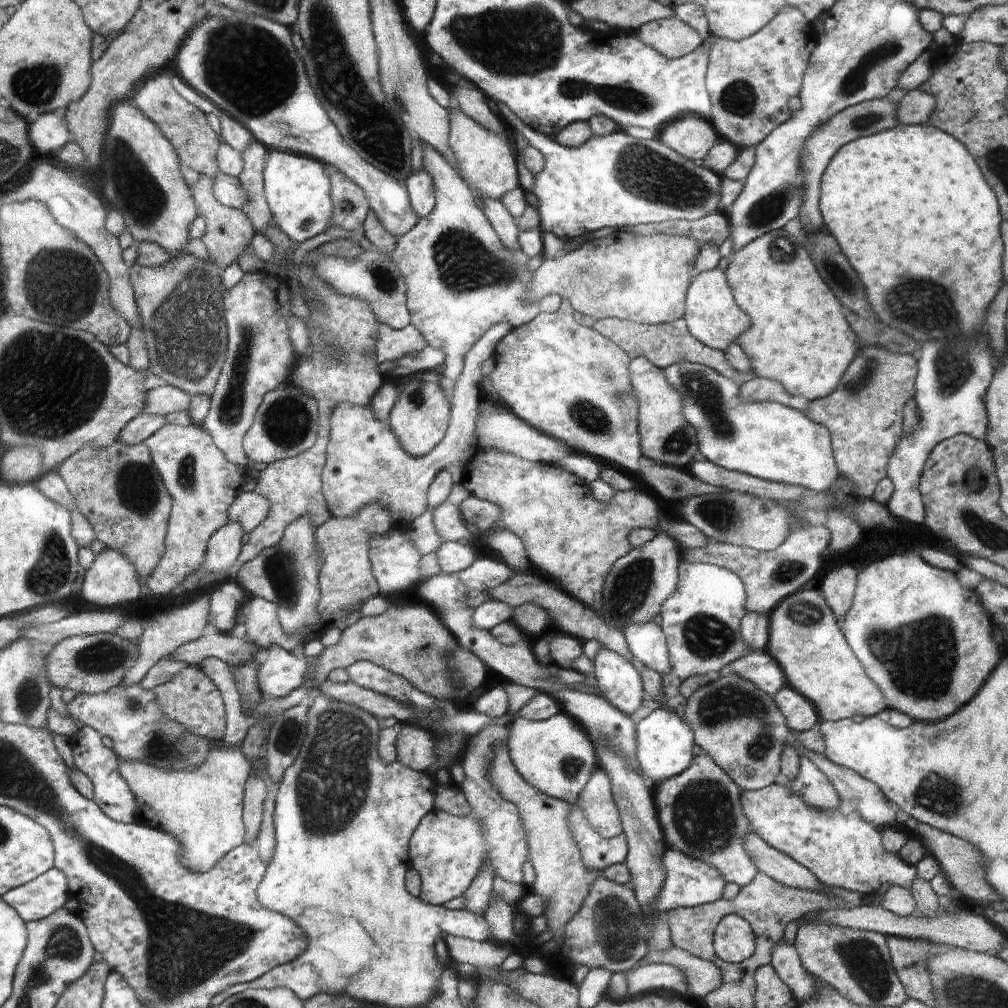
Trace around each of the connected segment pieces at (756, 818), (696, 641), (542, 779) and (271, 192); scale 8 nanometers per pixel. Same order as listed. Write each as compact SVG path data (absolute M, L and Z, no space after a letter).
M781 778L770 787L756 791L743 790L741 797L752 831L768 846L810 870L826 887L844 888L862 896L873 896L884 883L910 888L916 882L915 866L902 860L898 853L886 852L882 831L872 824L866 824L866 820L860 820L858 812L843 809L828 814L812 808L796 792L792 792Z
M683 561L680 574L677 591L660 614L660 630L666 638L672 664L672 672L661 676L666 692L662 706L678 714L685 712L688 703L681 694L682 683L692 676L721 675L731 663L753 653L740 636L741 621L748 607L748 594L741 578L725 567L702 562Z
M563 710L553 718L542 721L514 716L506 745L514 768L530 786L568 805L577 803L589 783L588 772L592 774L596 768L596 754L592 742L588 740L584 730L568 714L564 714Z
M272 150L263 172L264 197L277 228L296 243L302 243L324 233L333 223L332 182L324 174L325 165L312 157L298 156L297 153Z

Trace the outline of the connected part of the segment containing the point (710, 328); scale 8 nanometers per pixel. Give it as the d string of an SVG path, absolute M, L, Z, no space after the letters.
M718 267L710 272L694 275L685 300L685 317L688 330L694 338L711 350L726 352L740 336L749 331L752 324L750 316L742 312L734 301L728 278Z

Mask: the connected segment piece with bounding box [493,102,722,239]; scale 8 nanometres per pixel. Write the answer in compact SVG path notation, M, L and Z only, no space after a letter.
M496 102L493 106L528 140L529 145L544 156L544 167L534 175L535 186L532 189L540 205L537 208L540 214L538 228L543 234L552 232L554 236L566 239L581 237L584 232L594 230L602 230L599 233L604 233L639 224L658 224L670 220L694 221L720 211L722 178L703 164L687 160L658 138L638 140L619 130L604 136L593 135L582 146L570 148L529 128L506 104Z

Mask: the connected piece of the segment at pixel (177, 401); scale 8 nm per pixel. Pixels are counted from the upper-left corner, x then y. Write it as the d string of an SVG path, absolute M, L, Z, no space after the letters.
M160 386L150 390L146 398L146 409L144 414L152 416L168 416L174 412L190 411L192 409L193 396L174 388L174 386Z

